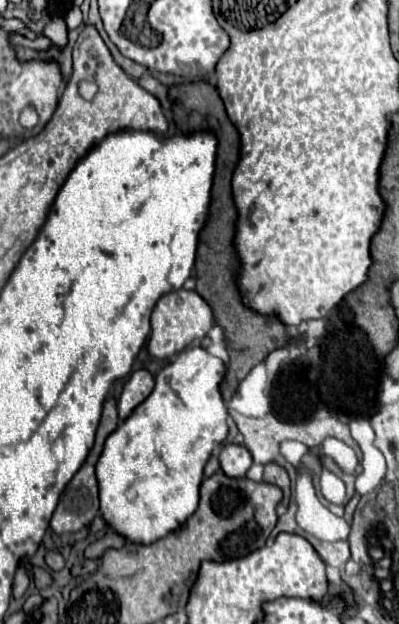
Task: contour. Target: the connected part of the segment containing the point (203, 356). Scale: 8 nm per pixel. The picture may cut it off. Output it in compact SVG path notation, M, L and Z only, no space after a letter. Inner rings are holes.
M193 345L181 351L175 361L155 377L155 389L151 395L113 431L97 463L101 515L105 521L129 541L153 543L173 529L179 529L199 503L199 485L203 481L203 467L209 461L213 449L221 445L229 433L227 405L221 397L221 383L227 373L227 363L213 357L205 347Z

